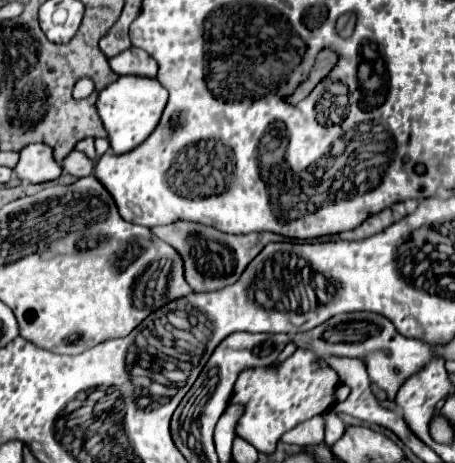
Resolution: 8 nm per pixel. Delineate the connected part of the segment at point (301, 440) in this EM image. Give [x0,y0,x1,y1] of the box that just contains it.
[282,415,325,446]

